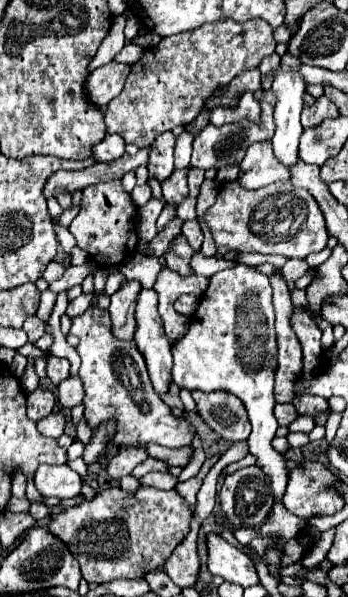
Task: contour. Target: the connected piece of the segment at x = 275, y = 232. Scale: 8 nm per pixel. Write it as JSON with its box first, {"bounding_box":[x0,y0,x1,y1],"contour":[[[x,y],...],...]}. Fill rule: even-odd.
{"bounding_box":[204,182,329,258],"contour":[[[227,182],[219,190],[217,202],[206,212],[204,220],[213,232],[217,252],[221,256],[235,250],[305,258],[323,250],[329,240],[323,212],[319,210],[315,198],[305,188],[291,186],[291,182],[275,182],[259,190],[245,190],[237,182]],[[257,206],[259,216],[255,216]]]}

